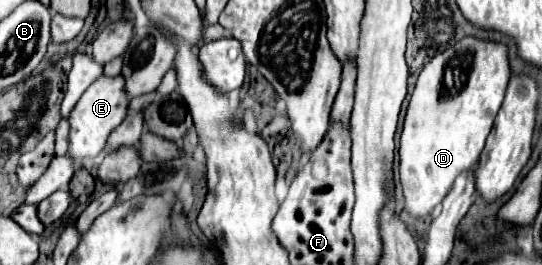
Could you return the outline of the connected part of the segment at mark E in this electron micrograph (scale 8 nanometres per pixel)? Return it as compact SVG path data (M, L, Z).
M101 75L95 83L91 83L91 87L81 95L75 109L69 115L69 123L71 123L69 155L73 157L73 161L99 155L103 151L105 141L107 141L109 133L113 131L113 127L117 127L125 119L127 107L129 107L129 99L127 99L123 75L115 75L115 77Z

